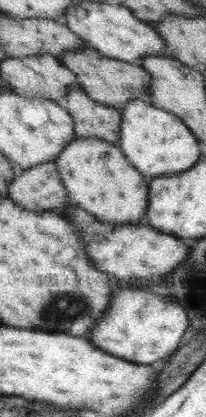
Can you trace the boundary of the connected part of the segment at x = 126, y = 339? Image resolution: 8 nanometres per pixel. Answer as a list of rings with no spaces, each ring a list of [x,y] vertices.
[[[112,291],[111,307],[84,336],[100,350],[138,364],[153,364],[167,359],[178,350],[188,326],[188,315],[179,303],[169,303],[149,291]]]

